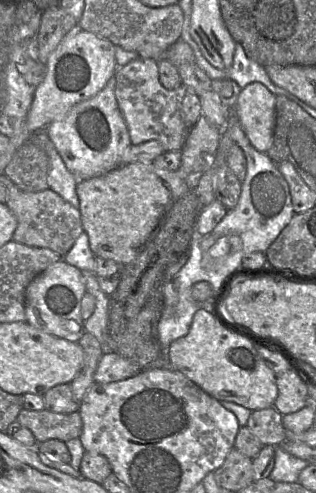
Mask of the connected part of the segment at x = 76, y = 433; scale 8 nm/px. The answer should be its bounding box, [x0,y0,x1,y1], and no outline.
[16,408,83,443]

